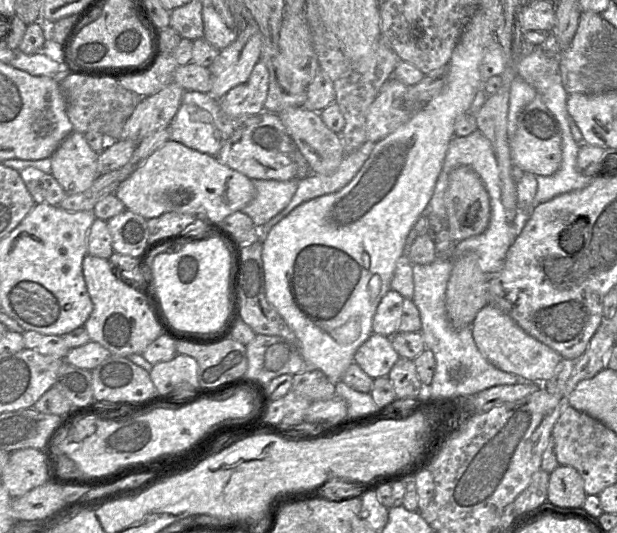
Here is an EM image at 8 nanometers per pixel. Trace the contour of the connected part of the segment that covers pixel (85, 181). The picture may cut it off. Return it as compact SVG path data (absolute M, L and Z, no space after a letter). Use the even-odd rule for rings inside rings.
M73 131L51 156L51 174L66 195L75 195L89 189L99 177L99 153L92 150L84 134Z

